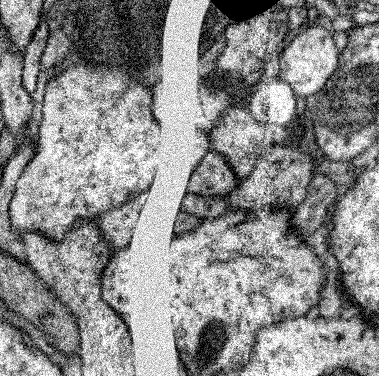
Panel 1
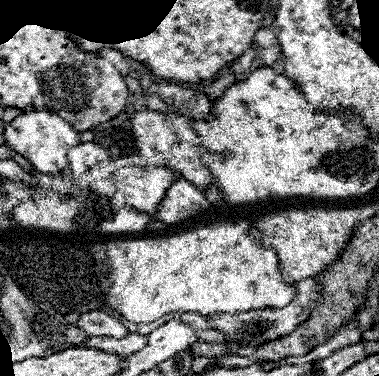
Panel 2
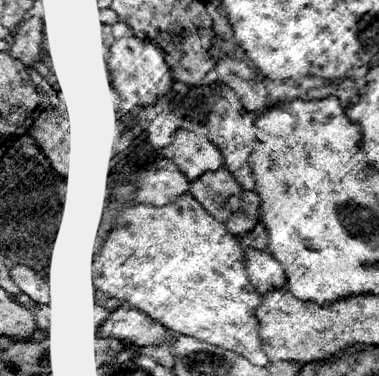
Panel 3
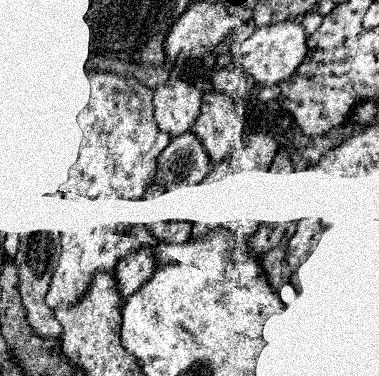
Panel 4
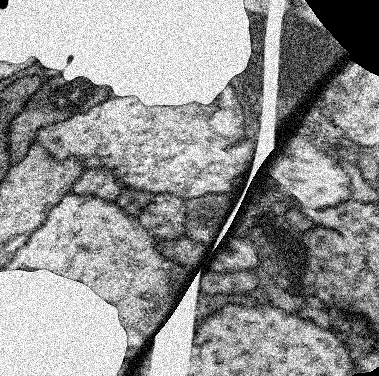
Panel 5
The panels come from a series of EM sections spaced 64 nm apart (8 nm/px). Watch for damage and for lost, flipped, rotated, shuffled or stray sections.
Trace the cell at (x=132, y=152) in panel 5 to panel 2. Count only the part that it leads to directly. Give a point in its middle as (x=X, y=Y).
(x=179, y=244)

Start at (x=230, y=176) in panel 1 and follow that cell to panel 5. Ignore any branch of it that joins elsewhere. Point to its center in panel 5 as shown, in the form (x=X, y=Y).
(x=212, y=215)

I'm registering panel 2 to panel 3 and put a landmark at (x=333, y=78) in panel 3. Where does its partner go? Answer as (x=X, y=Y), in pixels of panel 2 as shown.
(x=250, y=55)

